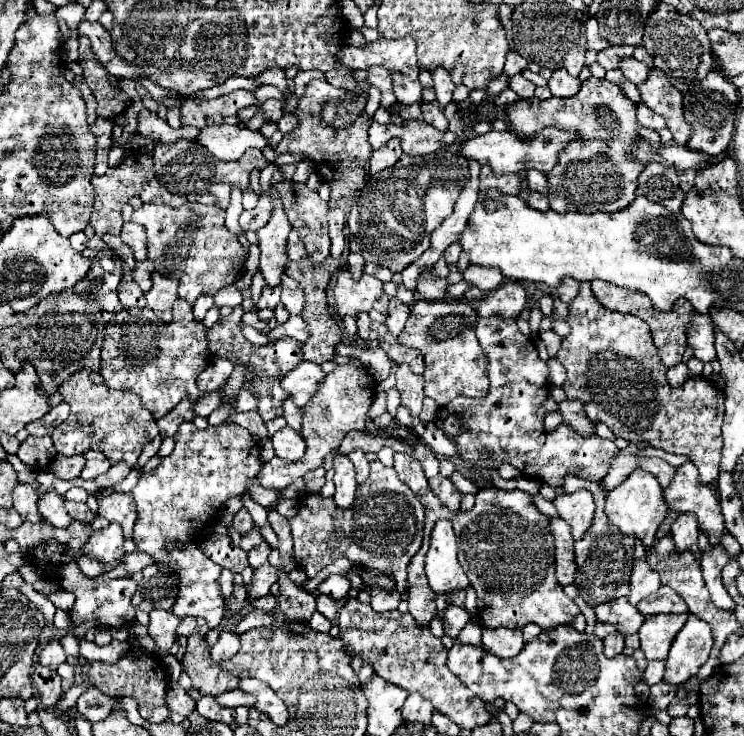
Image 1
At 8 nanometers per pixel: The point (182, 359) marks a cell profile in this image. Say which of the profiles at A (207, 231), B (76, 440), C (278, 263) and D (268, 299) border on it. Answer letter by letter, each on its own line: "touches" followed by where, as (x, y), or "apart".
A: touches (185, 300)
B: touches (131, 393)
C: apart
D: apart

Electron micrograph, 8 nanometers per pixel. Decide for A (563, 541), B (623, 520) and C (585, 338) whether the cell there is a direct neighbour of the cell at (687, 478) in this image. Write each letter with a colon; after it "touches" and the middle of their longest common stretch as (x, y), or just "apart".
A: apart
B: touches (663, 499)
C: touches (698, 475)

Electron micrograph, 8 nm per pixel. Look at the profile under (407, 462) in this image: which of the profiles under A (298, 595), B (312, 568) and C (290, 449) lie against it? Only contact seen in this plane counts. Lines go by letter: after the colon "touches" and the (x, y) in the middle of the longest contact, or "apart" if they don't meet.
A: apart
B: touches (406, 484)
C: apart

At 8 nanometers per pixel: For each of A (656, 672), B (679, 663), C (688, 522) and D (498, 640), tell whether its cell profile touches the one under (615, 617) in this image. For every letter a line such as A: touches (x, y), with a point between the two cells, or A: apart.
A: apart
B: apart
C: apart
D: apart

